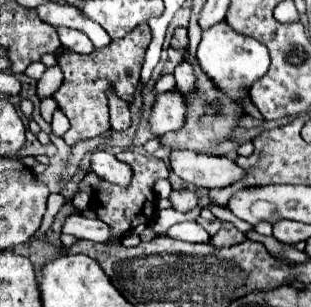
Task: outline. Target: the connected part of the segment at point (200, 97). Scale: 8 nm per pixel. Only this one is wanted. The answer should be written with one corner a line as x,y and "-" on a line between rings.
188,58
188,62
194,66
196,72
196,94
186,98
188,104
188,116
186,116
186,124
184,128
176,130
176,132
168,132
162,136
162,144
172,148
172,150
194,150
194,152
212,152
216,148
216,144
224,138
228,138
232,134
232,130
236,128
236,122
240,120
242,112
240,106
236,102
232,102
228,96
224,96
220,90
214,88
214,84
206,78
206,74
202,74
196,58

